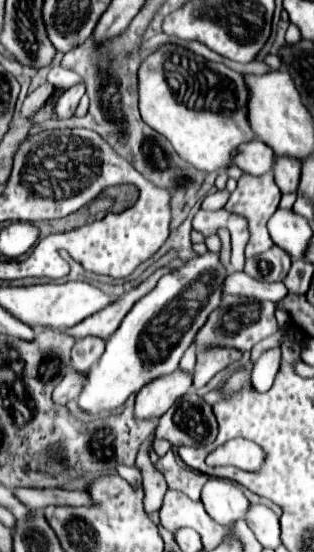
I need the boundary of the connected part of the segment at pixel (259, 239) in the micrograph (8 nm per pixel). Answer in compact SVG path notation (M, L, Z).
M244 174L238 180L238 188L232 192L232 196L230 196L230 200L228 200L228 204L224 208L228 212L238 214L238 216L244 216L248 220L248 226L250 226L250 242L246 246L246 258L252 258L252 256L258 256L262 252L268 252L274 246L274 242L272 242L272 238L268 234L266 224L272 218L272 214L276 212L278 202L280 202L280 188L276 186L272 174L266 174L266 176L250 176L250 174Z

